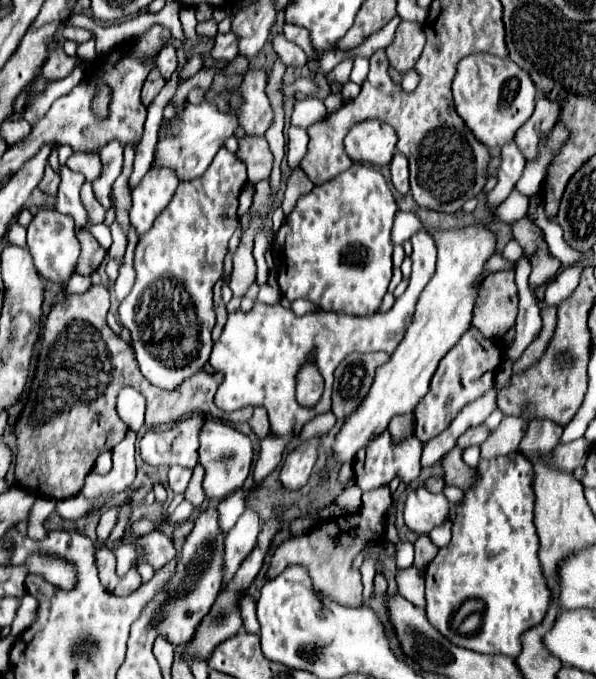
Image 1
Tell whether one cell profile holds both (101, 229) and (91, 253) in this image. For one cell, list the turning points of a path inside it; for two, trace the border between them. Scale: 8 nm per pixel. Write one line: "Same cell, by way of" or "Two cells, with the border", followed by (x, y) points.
Two cells, with the border (89, 229), (92, 236), (107, 251)

